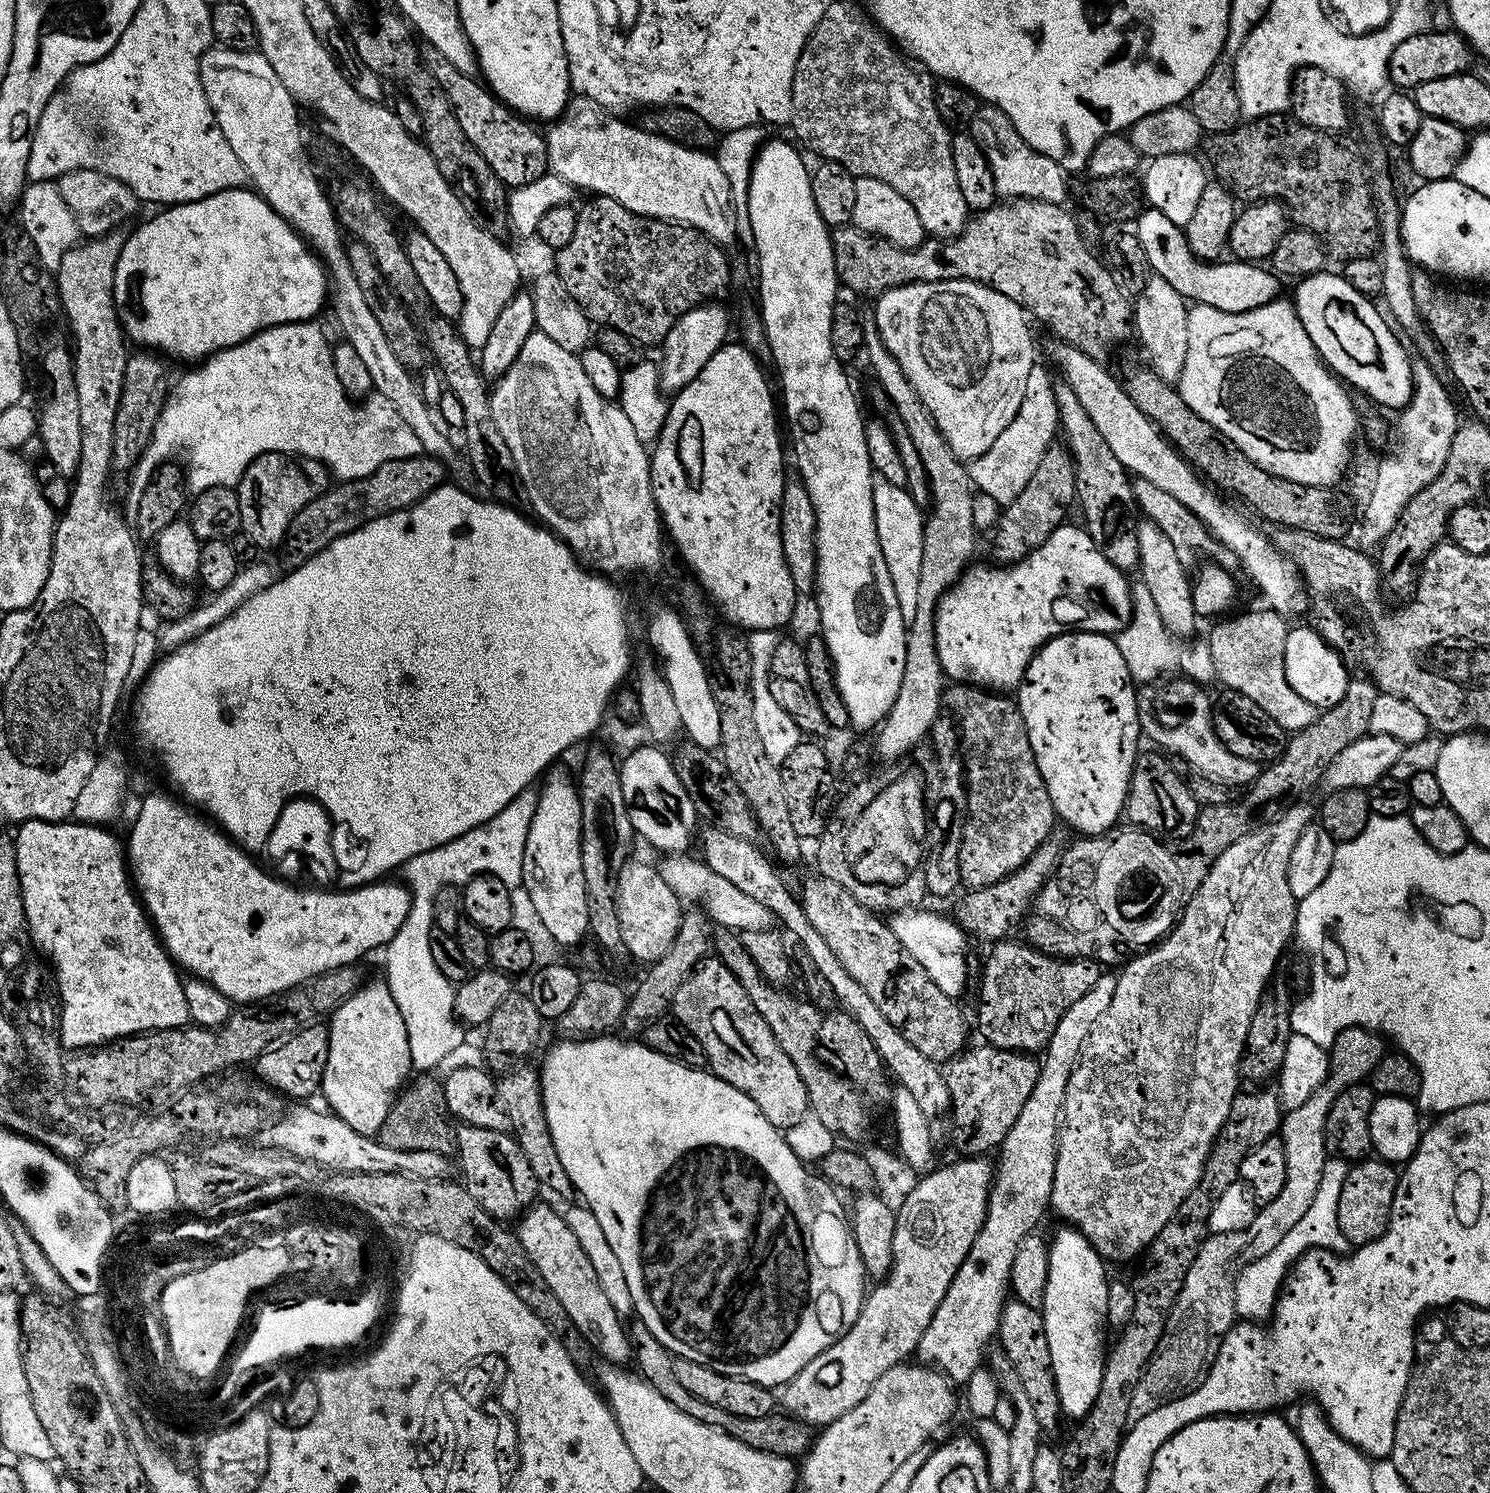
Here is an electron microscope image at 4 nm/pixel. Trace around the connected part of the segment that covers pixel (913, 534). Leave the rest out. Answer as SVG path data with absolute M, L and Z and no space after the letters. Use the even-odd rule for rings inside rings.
M873 475L872 493L874 494L875 529L878 530L879 545L886 559L899 609L905 627L914 622L915 607L918 602L919 571L922 566L922 538L924 537L924 514L915 504L905 487L894 486L886 478Z

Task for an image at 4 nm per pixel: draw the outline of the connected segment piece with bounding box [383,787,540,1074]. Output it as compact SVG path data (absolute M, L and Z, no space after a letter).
M535 787L524 788L513 800L494 818L474 826L474 830L466 830L458 838L446 842L442 846L434 846L434 850L426 850L422 854L414 854L402 865L403 883L406 885L410 898L410 908L406 914L406 920L402 926L398 926L398 932L386 946L383 953L384 964L388 967L386 981L391 994L394 996L394 1002L398 1002L398 1010L402 1010L402 1022L406 1022L406 1038L410 1038L410 1058L412 1059L413 1069L421 1073L428 1074L436 1068L451 1052L456 1052L464 1044L465 1025L461 1023L456 1015L456 990L457 985L451 984L438 970L438 965L434 962L434 957L430 955L430 930L432 929L435 895L443 887L463 886L468 881L473 880L482 872L489 872L494 878L502 878L506 886L516 890L521 887L522 878L522 854L526 850L526 834L530 834L530 821L534 818L534 810L538 806L539 791Z

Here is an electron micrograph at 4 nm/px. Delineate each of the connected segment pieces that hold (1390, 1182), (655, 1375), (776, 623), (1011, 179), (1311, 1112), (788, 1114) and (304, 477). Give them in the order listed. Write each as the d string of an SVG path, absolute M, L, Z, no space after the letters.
M1369 1158L1355 1161L1342 1182L1342 1195L1338 1197L1338 1226L1349 1245L1359 1246L1376 1240L1393 1219L1392 1199L1396 1193L1398 1172L1387 1160Z
M633 1322L631 1325L629 1323L626 1331L628 1340L632 1343L634 1364L636 1360L637 1370L635 1369L635 1371L651 1388L658 1390L658 1394L662 1394L662 1398L666 1398L666 1402L670 1402L670 1406L682 1410L682 1414L690 1414L690 1418L695 1418L697 1422L706 1422L706 1426L714 1426L718 1430L729 1432L734 1438L744 1439L746 1446L754 1446L754 1450L762 1450L789 1458L800 1458L812 1447L814 1443L813 1429L803 1420L796 1419L795 1416L773 1414L766 1418L738 1418L718 1406L710 1406L710 1402L702 1402L702 1398L694 1398L694 1394L690 1394L690 1390L684 1389L679 1384L678 1378L674 1378L672 1353L666 1350L666 1346L662 1346L662 1342L658 1342L658 1338L654 1338L654 1334L650 1334L650 1330L646 1330L644 1324Z
M725 342L721 348L719 348L714 354L714 358L710 358L710 362L706 362L706 366L702 366L702 370L698 374L698 378L694 378L694 382L690 382L684 387L681 392L675 393L671 397L668 413L666 414L666 422L662 426L660 431L660 436L654 441L654 447L650 452L650 463L652 465L652 493L656 499L656 508L660 511L662 517L662 528L666 533L667 539L672 540L676 543L676 548L680 551L680 556L682 559L688 563L688 568L693 572L695 583L699 584L701 589L713 600L714 603L720 604L720 608L724 611L724 616L729 625L735 626L740 630L780 630L780 627L787 622L792 616L792 611L796 608L796 599L798 599L798 593L796 587L794 586L794 578L790 578L790 570L786 566L786 558L782 554L782 538L780 537L780 503L782 502L782 490L784 489L784 481L786 479L786 473L784 473L784 452L786 456L786 444L780 441L780 428L782 432L782 424L778 419L778 400L772 397L772 388L768 385L768 380L764 377L764 368L761 361L758 359L755 352L751 352L743 343L737 342L737 344L732 344L733 342Z
M981 103L978 114L974 114L970 131L978 146L982 146L982 154L986 154L986 162L990 162L990 170L994 173L996 195L1000 198L1014 200L1041 200L1051 204L1064 204L1068 196L1068 180L1065 170L1054 162L1054 158L1046 158L1046 154L1038 154L1014 130L1014 122L1002 114L994 104Z
M1344 1028L1336 1035L1330 1055L1328 1057L1328 1077L1310 1094L1310 1098L1300 1101L1296 1108L1289 1108L1283 1113L1279 1137L1286 1146L1286 1186L1272 1199L1269 1204L1263 1205L1257 1211L1255 1218L1242 1230L1232 1230L1230 1233L1211 1233L1202 1242L1198 1254L1194 1254L1194 1262L1190 1262L1190 1270L1186 1270L1186 1282L1182 1282L1182 1290L1178 1290L1178 1298L1174 1306L1168 1311L1168 1317L1162 1330L1162 1338L1158 1338L1158 1346L1142 1374L1138 1378L1138 1386L1130 1398L1128 1407L1129 1425L1138 1422L1145 1414L1151 1414L1158 1410L1158 1406L1166 1406L1187 1392L1192 1392L1206 1378L1214 1358L1218 1354L1218 1346L1222 1346L1222 1338L1232 1329L1237 1319L1236 1307L1234 1306L1234 1286L1242 1268L1250 1262L1262 1258L1262 1254L1270 1254L1278 1242L1288 1233L1300 1219L1306 1210L1310 1210L1310 1202L1314 1202L1314 1194L1318 1190L1318 1182L1322 1182L1322 1166L1330 1158L1326 1147L1326 1114L1330 1114L1330 1106L1334 1098L1346 1086L1359 1084L1371 1077L1374 1066L1378 1066L1380 1059L1386 1055L1385 1037L1378 1032L1372 1032L1369 1028Z
M705 958L697 964L682 986L678 986L670 1012L676 1021L690 1030L690 1034L694 1034L694 1038L698 1038L698 1042L702 1042L712 1075L742 1090L742 1094L750 1097L754 1106L762 1110L766 1122L781 1130L802 1122L810 1109L806 1086L794 1062L790 1062L786 1050L782 1050L762 1014L758 1014L746 990L742 990L742 982L730 974L719 958Z
M267 452L254 462L248 464L248 469L242 474L239 484L236 485L238 510L240 511L240 531L248 536L249 542L257 549L272 548L283 545L284 535L288 533L290 522L306 502L314 502L329 487L330 473L321 460L311 460L305 456L293 456L286 452Z

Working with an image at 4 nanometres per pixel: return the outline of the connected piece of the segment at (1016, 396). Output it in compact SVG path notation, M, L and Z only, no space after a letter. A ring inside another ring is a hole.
M947 280L937 284L907 284L880 293L875 301L876 329L890 354L902 366L902 374L914 386L918 398L930 410L942 438L962 461L970 461L986 454L991 444L1014 422L1022 394L1026 390L1026 377L1038 363L1036 344L1028 329L1029 317L1024 309L973 280Z

